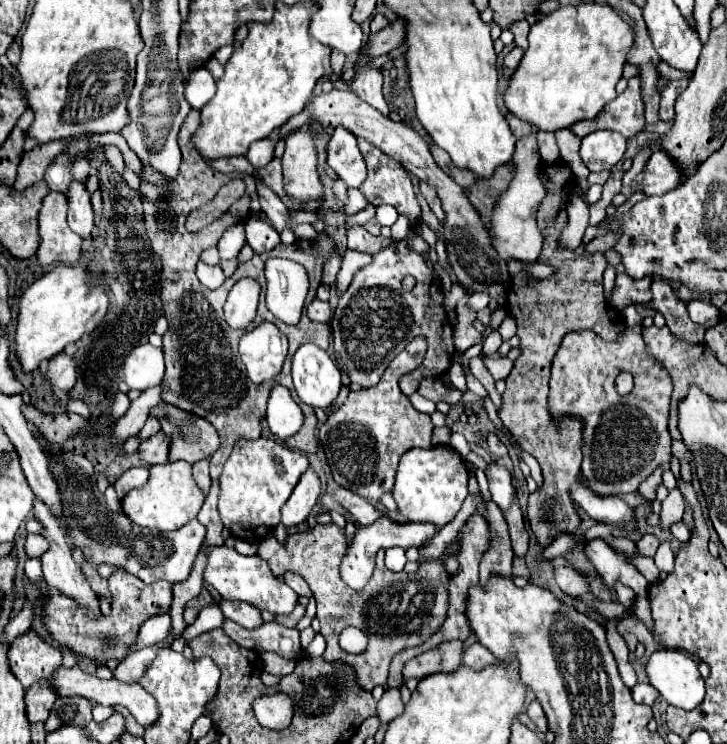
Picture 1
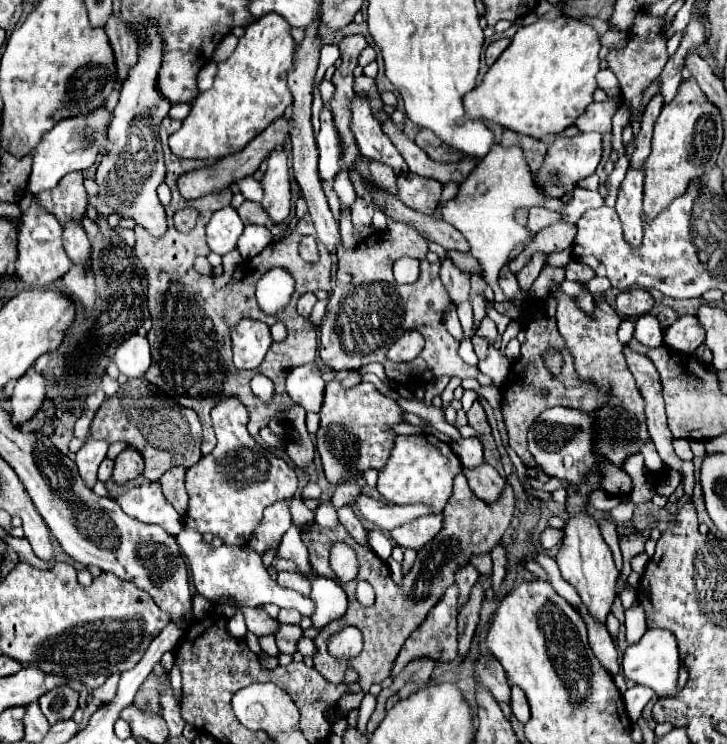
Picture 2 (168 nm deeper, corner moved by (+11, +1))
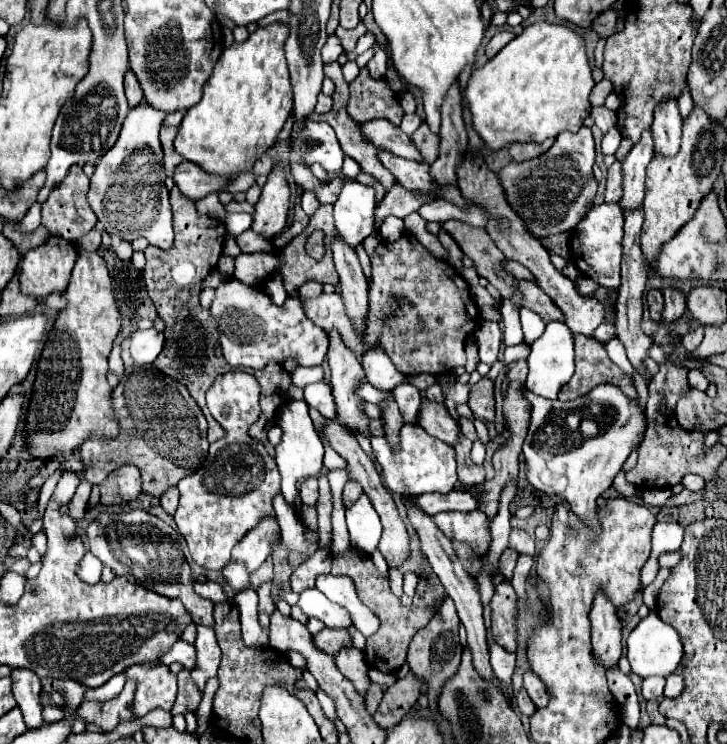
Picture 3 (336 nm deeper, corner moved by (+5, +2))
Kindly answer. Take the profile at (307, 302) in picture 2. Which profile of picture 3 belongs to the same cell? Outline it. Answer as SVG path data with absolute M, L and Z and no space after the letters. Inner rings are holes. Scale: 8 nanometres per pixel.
M305 281L305 285L299 289L299 297L301 299L311 299L311 297L319 297L323 291L323 285L317 281Z

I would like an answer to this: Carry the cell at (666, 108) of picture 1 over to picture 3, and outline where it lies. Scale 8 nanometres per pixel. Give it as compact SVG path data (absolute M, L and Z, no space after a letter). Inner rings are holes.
M649 131L643 133L641 141L631 149L623 161L623 195L619 207L623 211L641 209L645 195L645 169L653 159L653 137Z

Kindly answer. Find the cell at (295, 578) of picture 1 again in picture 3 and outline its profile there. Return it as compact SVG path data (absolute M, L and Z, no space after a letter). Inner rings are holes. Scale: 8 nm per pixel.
M321 551L319 555L311 555L305 563L301 563L293 575L291 575L291 587L295 593L301 593L303 589L315 587L315 579L321 573L331 571L331 551Z

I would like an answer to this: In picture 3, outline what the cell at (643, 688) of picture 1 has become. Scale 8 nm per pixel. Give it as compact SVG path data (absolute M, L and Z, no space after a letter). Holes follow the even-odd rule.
M649 677L649 679L643 679L641 693L645 699L655 699L663 695L663 687L665 687L665 677Z

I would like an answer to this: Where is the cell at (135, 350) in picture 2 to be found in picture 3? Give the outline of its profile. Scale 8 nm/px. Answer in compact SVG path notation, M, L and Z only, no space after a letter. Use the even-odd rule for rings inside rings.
M155 327L147 331L135 331L131 337L131 357L137 365L153 363L163 351L165 337Z

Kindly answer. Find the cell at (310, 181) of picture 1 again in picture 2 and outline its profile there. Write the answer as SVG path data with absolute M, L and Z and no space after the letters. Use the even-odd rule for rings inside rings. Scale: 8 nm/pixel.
M283 146L269 154L269 166L261 180L265 198L261 206L271 214L273 222L287 220L291 212L291 180L289 180L289 156Z

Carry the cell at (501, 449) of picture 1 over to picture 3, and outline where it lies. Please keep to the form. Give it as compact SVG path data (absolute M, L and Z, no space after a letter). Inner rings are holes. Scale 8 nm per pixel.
M483 377L479 383L475 383L471 387L469 407L471 407L475 417L493 421L493 417L495 417L495 397L493 397L493 381L489 377Z

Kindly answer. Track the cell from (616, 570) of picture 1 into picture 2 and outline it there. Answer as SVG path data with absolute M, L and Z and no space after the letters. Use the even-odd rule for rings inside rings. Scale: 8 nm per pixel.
M547 528L547 530L539 536L539 542L541 542L541 546L543 546L545 550L551 550L551 548L555 548L555 546L559 546L559 544L563 542L563 536L565 536L563 530Z

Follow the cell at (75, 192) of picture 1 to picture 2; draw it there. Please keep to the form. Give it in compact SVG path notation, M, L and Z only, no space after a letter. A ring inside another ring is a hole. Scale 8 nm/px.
M69 218L69 222L63 224L63 244L65 244L65 252L71 258L71 262L75 264L89 262L91 244L87 240L87 234L81 222L73 222L73 218Z

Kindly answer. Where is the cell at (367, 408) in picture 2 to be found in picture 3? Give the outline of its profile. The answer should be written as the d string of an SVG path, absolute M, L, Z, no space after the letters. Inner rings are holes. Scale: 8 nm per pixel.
M331 331L329 335L329 367L331 367L331 387L337 405L337 419L343 421L349 429L359 429L365 437L371 437L367 431L369 417L363 413L365 401L355 395L355 385L359 379L365 379L359 359L343 345L339 333Z

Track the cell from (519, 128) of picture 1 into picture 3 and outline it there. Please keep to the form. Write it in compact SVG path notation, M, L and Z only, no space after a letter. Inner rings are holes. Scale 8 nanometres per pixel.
M547 139L543 143L513 143L509 147L509 155L513 157L513 161L525 161L545 153L551 145L553 145L553 139Z

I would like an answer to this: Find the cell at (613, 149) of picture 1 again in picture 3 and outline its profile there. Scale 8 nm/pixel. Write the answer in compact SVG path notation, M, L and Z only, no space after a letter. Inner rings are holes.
M581 127L577 133L563 131L549 151L529 161L511 161L497 175L511 209L515 209L515 213L527 221L527 229L531 229L535 237L543 239L549 235L573 231L587 215L587 209L591 209L597 193L597 181L593 179L591 171L593 163L593 135L589 127Z

